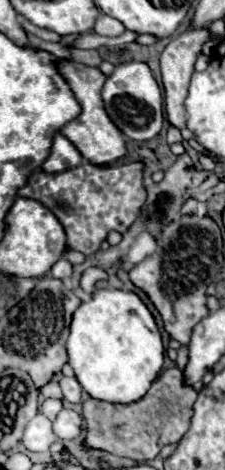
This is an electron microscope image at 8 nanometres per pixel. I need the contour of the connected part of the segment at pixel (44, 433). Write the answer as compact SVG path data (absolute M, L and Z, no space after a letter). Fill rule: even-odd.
M37 414L27 426L25 426L25 434L23 434L23 444L27 450L31 452L47 452L49 446L57 440L53 428L51 428L51 420L45 418L43 414Z

